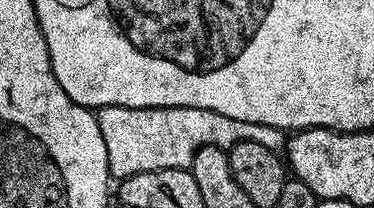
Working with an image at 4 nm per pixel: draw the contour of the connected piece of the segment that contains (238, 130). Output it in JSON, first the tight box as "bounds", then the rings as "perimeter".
{"bounds":[96,106,287,181],"perimeter":[[[105,106],[96,112],[96,119],[105,140],[108,174],[117,181],[157,169],[188,170],[195,152],[203,147],[228,151],[243,140],[253,140],[271,152],[282,154],[286,150],[287,135],[282,128],[234,120],[215,110]]]}

